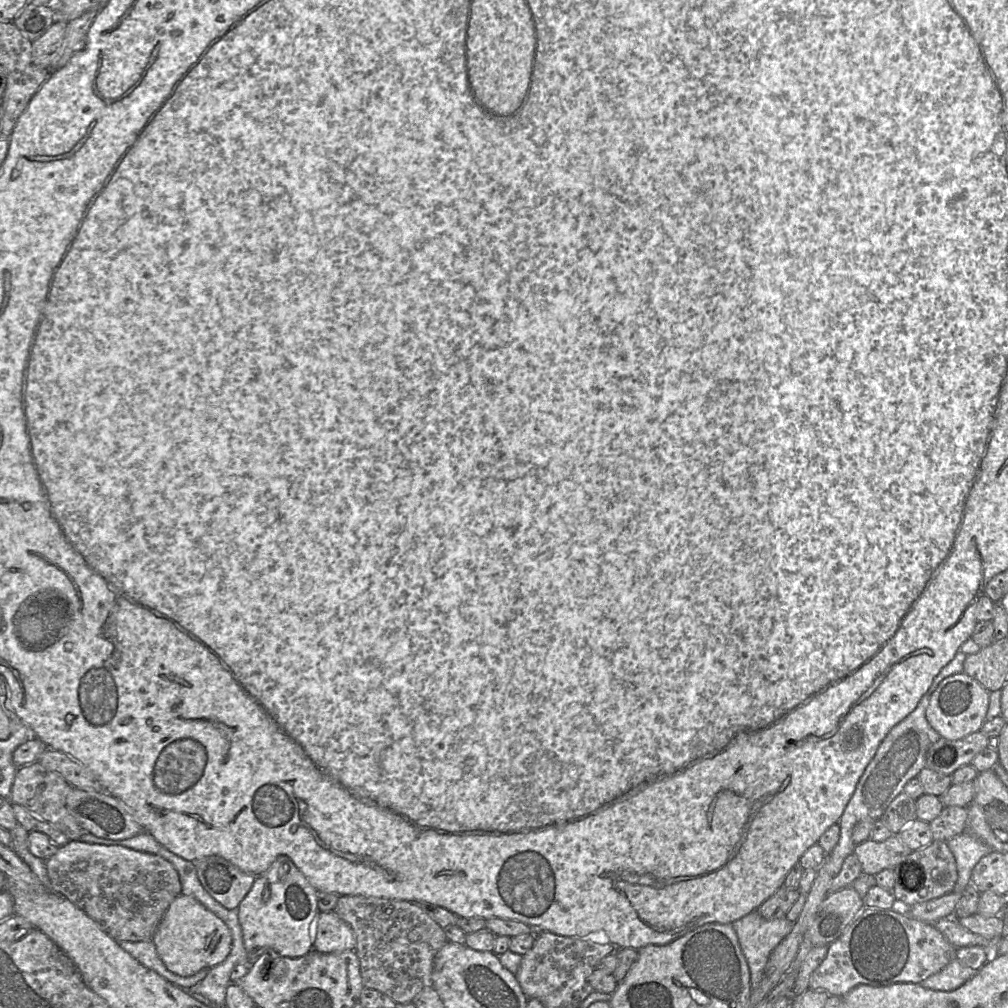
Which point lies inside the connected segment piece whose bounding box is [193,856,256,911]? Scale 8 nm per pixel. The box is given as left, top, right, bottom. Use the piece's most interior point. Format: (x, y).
(226, 883)

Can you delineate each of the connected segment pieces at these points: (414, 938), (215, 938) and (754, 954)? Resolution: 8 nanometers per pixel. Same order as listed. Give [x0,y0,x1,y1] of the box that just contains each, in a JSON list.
[[333,896,445,1004],[152,894,232,977],[731,910,794,989]]

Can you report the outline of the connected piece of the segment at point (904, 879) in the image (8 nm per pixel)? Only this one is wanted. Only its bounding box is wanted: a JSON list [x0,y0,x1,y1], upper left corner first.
[892,840,958,907]

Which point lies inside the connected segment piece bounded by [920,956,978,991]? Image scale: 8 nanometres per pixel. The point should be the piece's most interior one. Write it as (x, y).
(955, 974)

